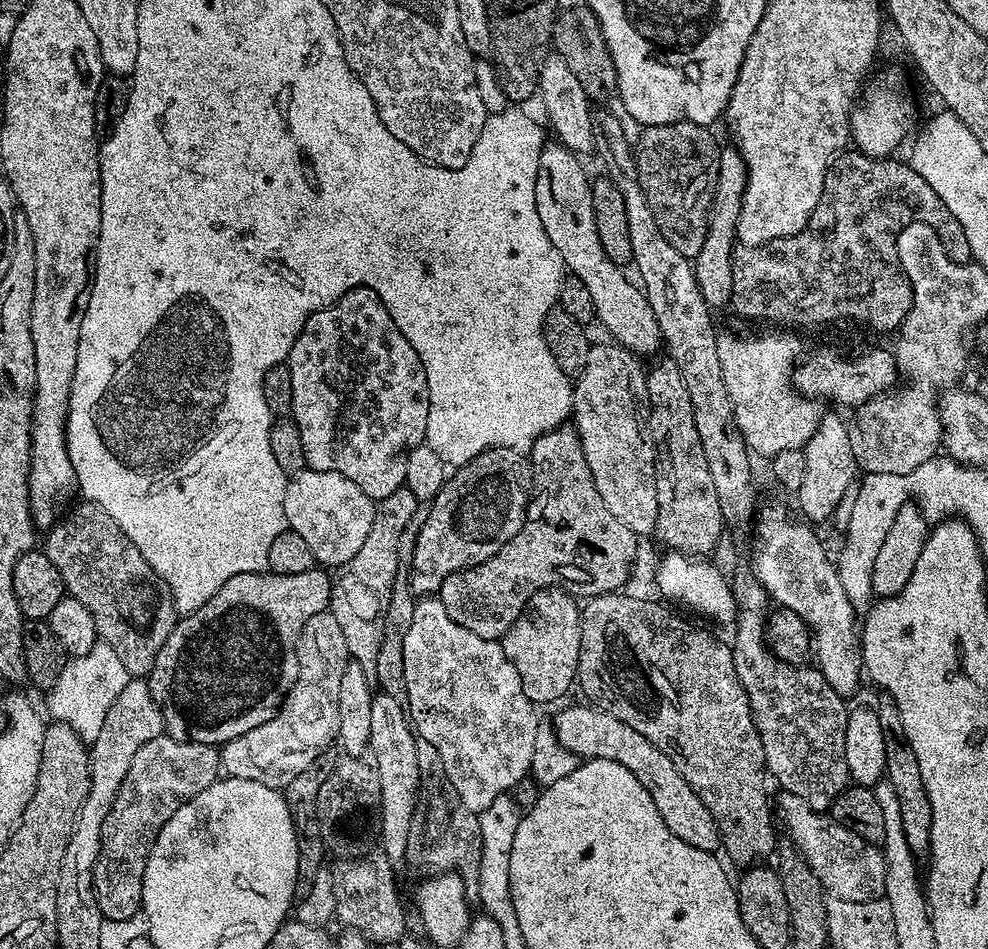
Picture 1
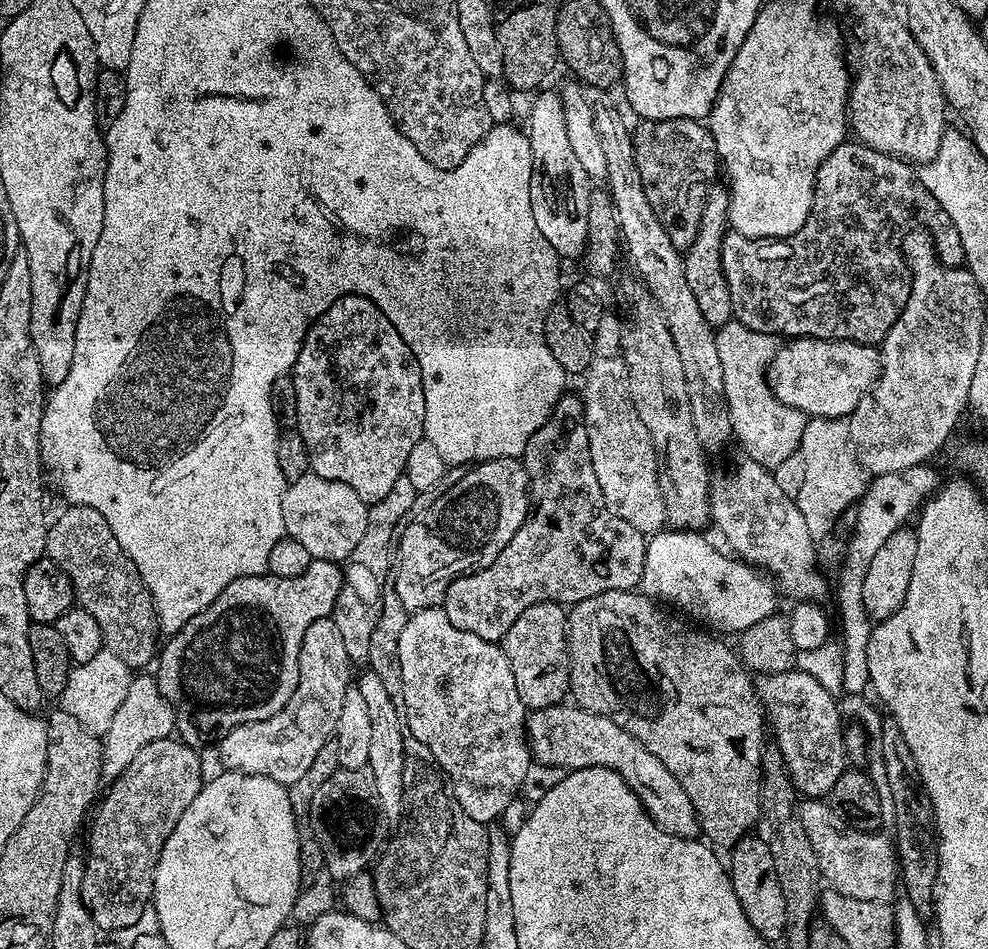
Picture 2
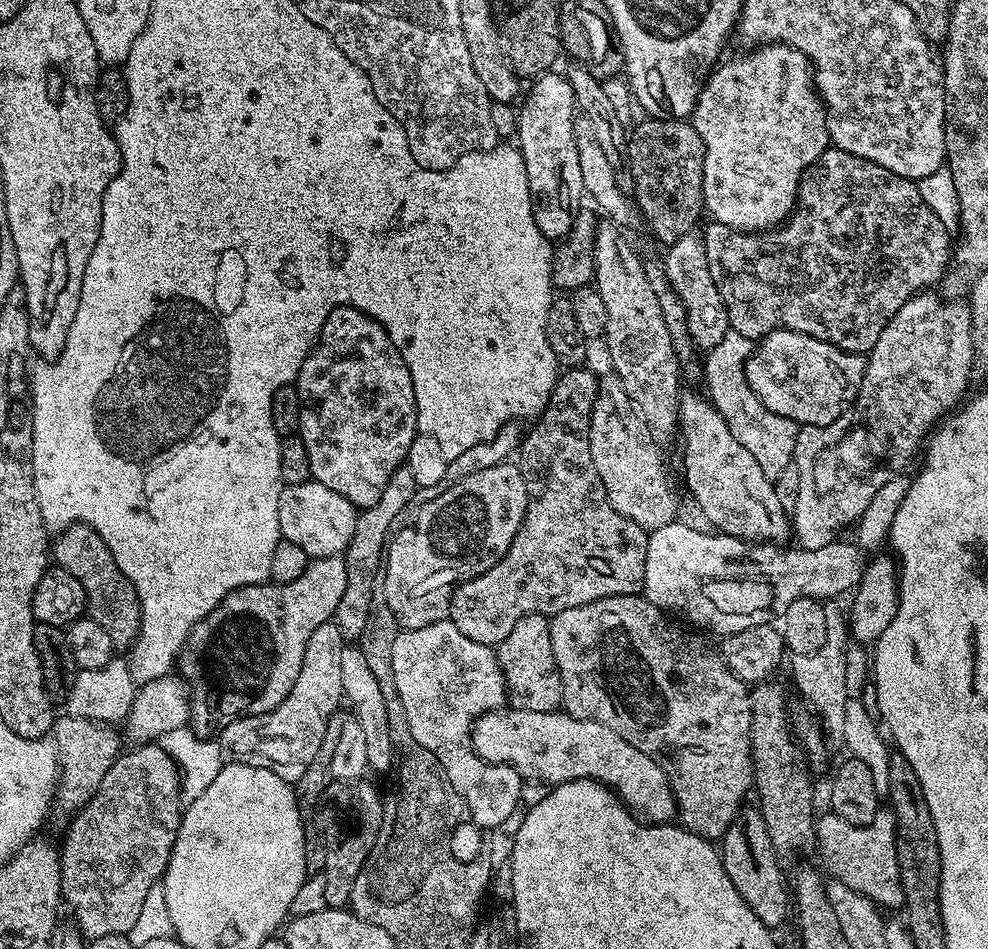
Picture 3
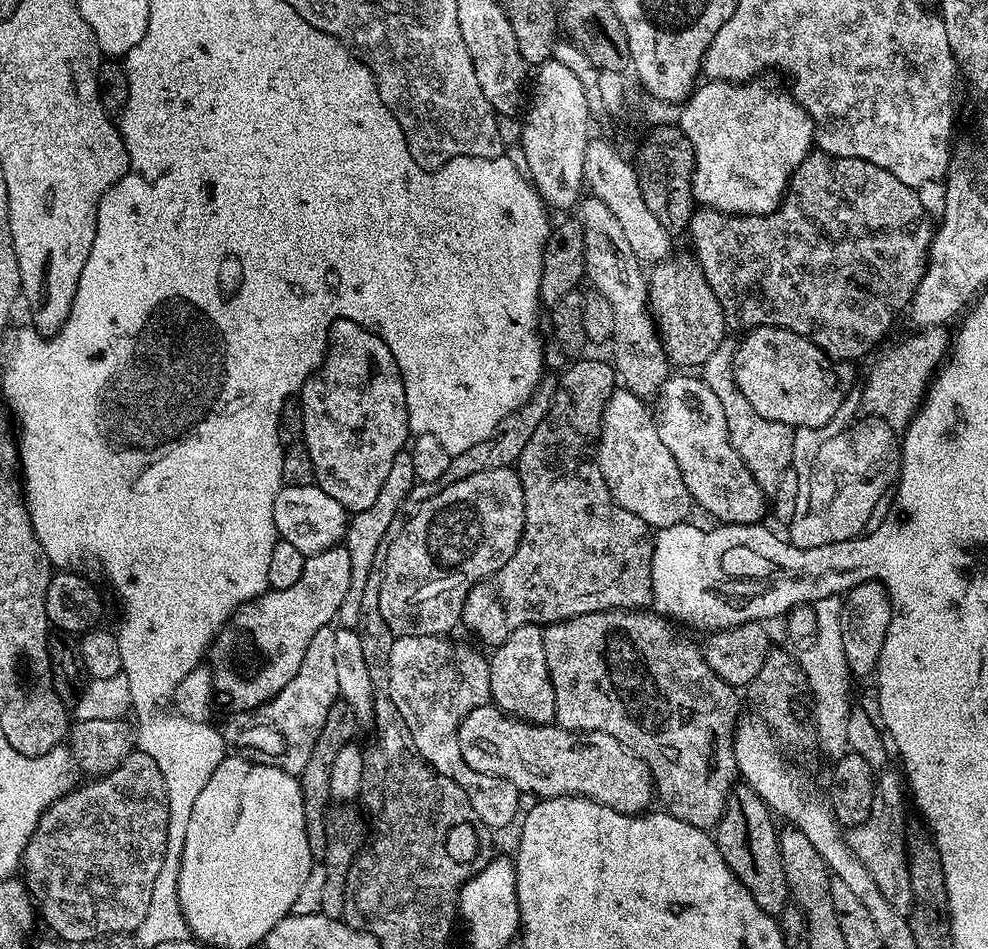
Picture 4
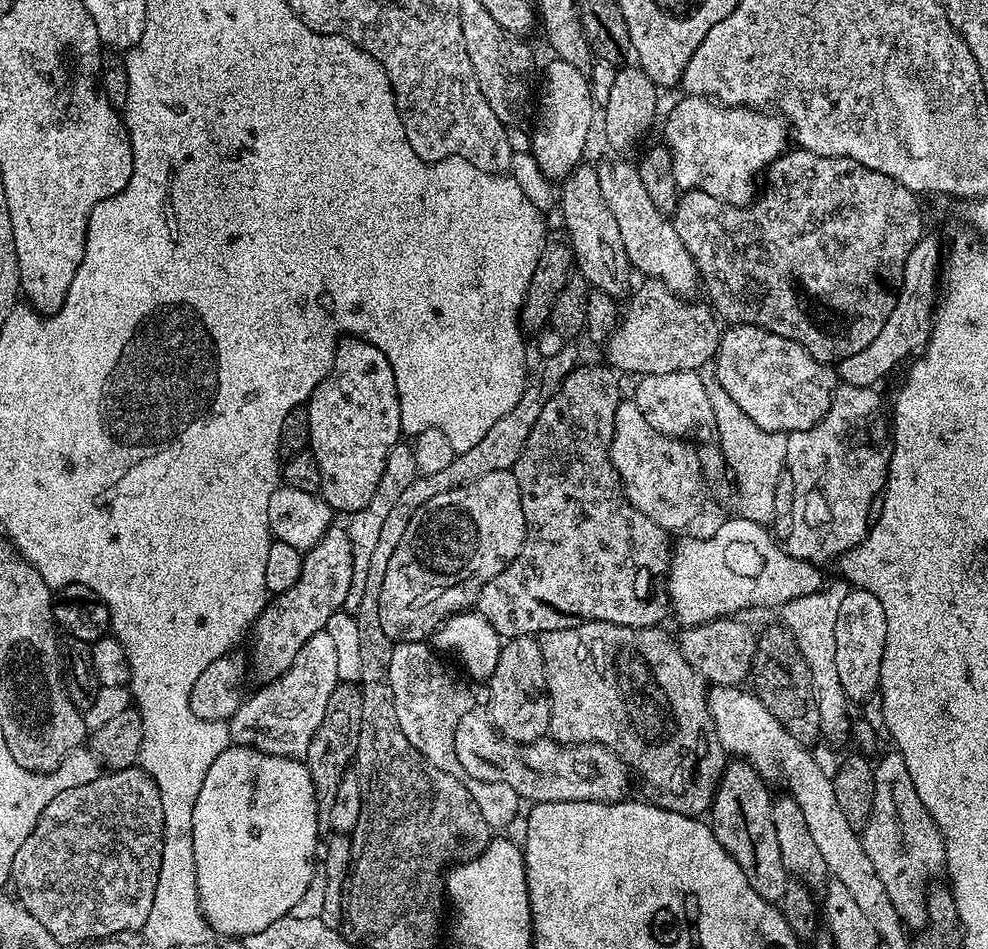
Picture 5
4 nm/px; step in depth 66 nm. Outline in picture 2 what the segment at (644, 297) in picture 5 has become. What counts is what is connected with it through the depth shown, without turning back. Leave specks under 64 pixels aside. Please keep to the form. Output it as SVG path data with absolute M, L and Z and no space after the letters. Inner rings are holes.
M713 187L705 198L705 208L702 210L701 224L694 237L694 242L683 253L684 274L690 290L694 292L694 299L698 302L698 310L713 330L721 328L733 319L730 290L726 286L724 271L720 262L722 252L722 238L729 231L728 223L728 193L723 187Z

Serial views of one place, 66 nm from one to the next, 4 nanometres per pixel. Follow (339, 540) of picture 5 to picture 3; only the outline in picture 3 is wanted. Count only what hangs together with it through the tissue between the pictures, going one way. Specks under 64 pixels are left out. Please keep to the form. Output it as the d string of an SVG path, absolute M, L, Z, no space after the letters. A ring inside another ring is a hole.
M343 555L322 556L306 566L302 578L285 584L251 584L235 588L206 618L198 621L188 634L182 651L182 663L188 672L196 672L208 660L208 688L191 693L191 715L204 724L213 712L223 718L266 714L277 708L290 694L298 674L302 670L302 658L306 654L306 642L318 626L329 623L337 611L341 611L344 595L350 583L350 569Z

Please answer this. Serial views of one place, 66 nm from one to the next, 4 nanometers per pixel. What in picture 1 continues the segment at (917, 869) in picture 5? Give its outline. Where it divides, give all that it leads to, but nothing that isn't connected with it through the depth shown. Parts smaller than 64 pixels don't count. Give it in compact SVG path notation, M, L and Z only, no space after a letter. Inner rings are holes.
M786 791L779 793L780 801L775 801L774 808L778 813L778 820L784 823L788 831L791 847L800 853L801 858L814 870L818 882L829 897L837 900L849 900L850 902L866 902L877 899L884 891L886 882L886 866L884 865L884 853L875 843L864 840L856 832L851 832L848 827L839 820L832 819L831 815L816 812L802 798Z

